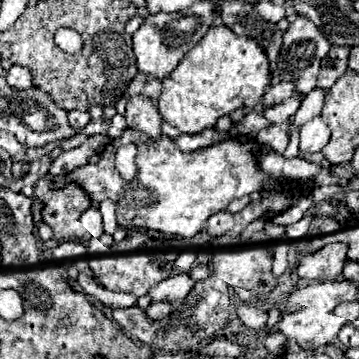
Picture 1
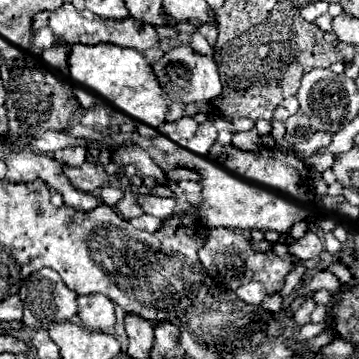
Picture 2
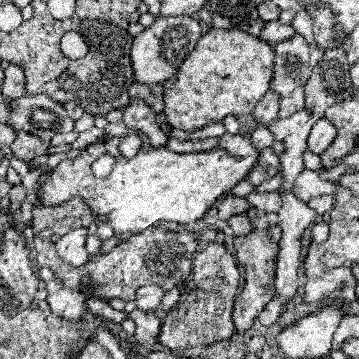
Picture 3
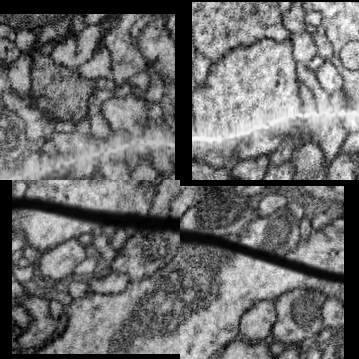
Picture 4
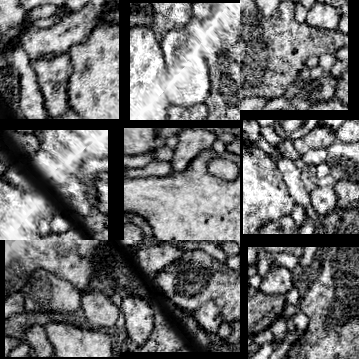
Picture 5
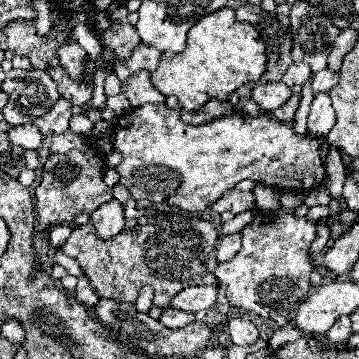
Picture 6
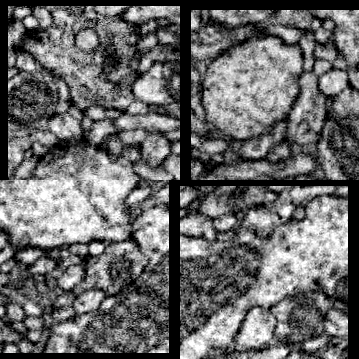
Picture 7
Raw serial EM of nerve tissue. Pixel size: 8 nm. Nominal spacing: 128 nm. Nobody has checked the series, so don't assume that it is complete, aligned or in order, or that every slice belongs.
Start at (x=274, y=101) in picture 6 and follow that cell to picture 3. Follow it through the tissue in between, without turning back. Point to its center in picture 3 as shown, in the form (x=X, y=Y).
(x=290, y=106)

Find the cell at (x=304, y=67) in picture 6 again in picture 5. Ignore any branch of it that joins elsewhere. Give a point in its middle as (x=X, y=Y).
(x=58, y=142)

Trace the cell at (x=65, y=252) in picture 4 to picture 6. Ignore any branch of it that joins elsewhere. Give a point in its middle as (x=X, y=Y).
(x=109, y=220)

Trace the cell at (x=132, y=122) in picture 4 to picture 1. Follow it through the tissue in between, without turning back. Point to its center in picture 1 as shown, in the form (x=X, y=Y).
(x=160, y=45)

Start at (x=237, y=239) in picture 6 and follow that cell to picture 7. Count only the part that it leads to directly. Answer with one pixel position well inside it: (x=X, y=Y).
(x=223, y=224)

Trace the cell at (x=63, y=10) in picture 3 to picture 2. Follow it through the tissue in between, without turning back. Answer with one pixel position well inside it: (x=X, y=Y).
(x=308, y=13)

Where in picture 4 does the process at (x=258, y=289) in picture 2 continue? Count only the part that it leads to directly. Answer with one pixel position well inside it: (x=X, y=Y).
(x=112, y=283)

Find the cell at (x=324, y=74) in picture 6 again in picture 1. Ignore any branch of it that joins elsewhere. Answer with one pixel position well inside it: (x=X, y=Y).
(x=312, y=104)

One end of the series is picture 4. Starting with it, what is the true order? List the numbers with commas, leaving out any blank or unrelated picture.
4, 7, 2, 5, 3, 1, 6

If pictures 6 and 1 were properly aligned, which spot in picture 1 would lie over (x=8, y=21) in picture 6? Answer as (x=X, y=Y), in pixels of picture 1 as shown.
(x=6, y=31)

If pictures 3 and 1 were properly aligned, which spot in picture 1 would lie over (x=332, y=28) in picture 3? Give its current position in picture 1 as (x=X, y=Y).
(x=331, y=24)

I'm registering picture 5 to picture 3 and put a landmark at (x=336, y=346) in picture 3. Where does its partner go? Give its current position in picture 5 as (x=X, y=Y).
(x=40, y=347)

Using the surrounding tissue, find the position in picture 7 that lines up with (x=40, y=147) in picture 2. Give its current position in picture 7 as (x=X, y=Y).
(x=339, y=173)

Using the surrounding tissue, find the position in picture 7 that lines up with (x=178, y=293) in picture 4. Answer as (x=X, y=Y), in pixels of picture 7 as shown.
(x=145, y=309)

